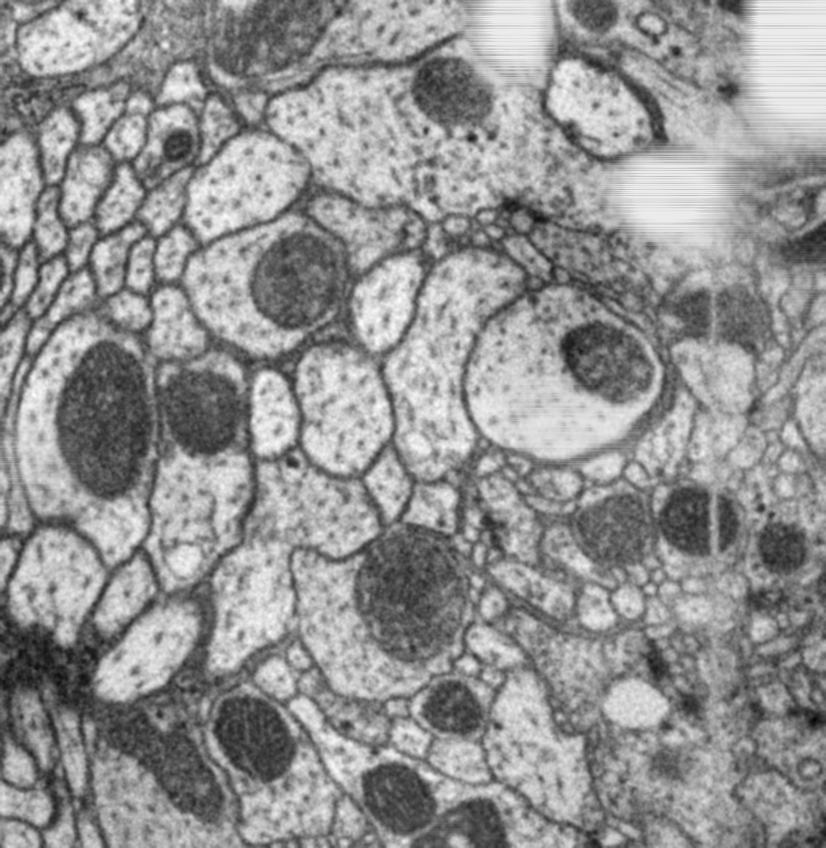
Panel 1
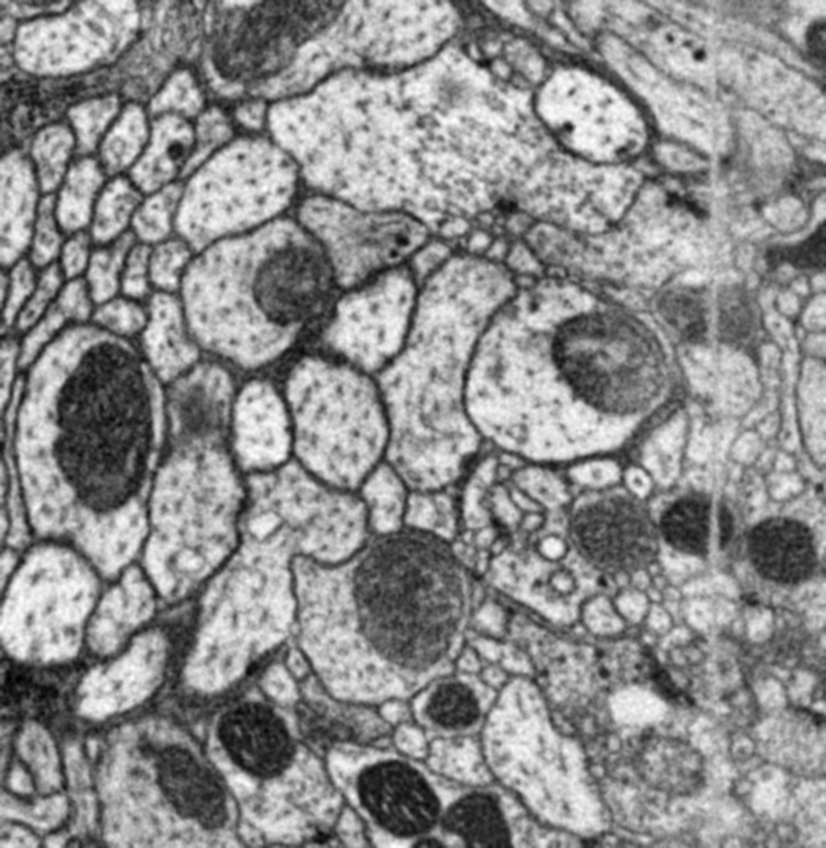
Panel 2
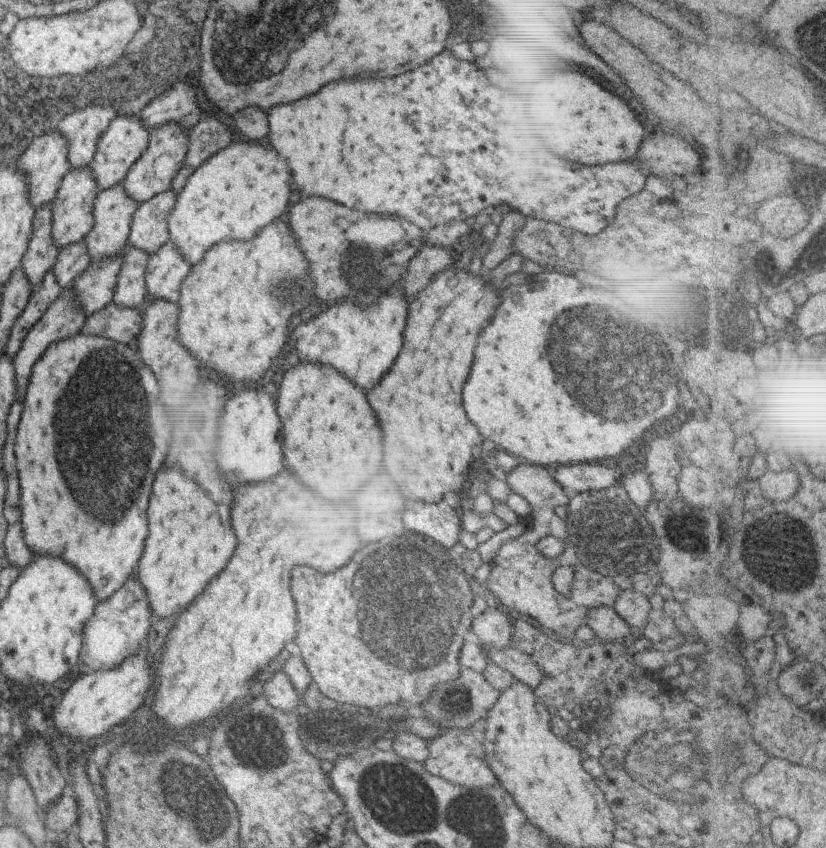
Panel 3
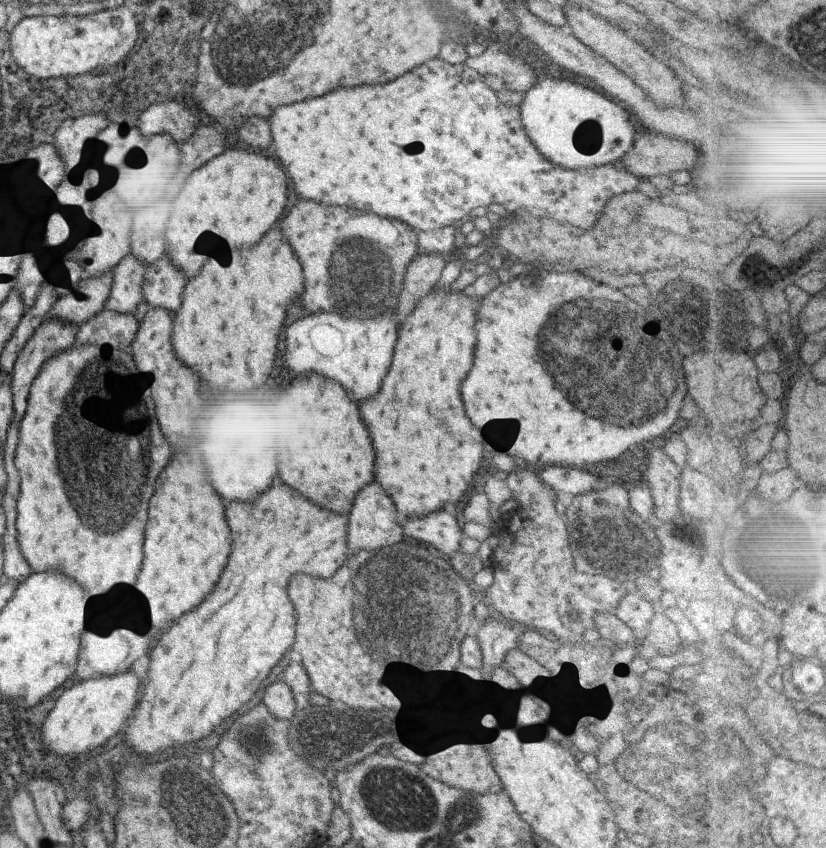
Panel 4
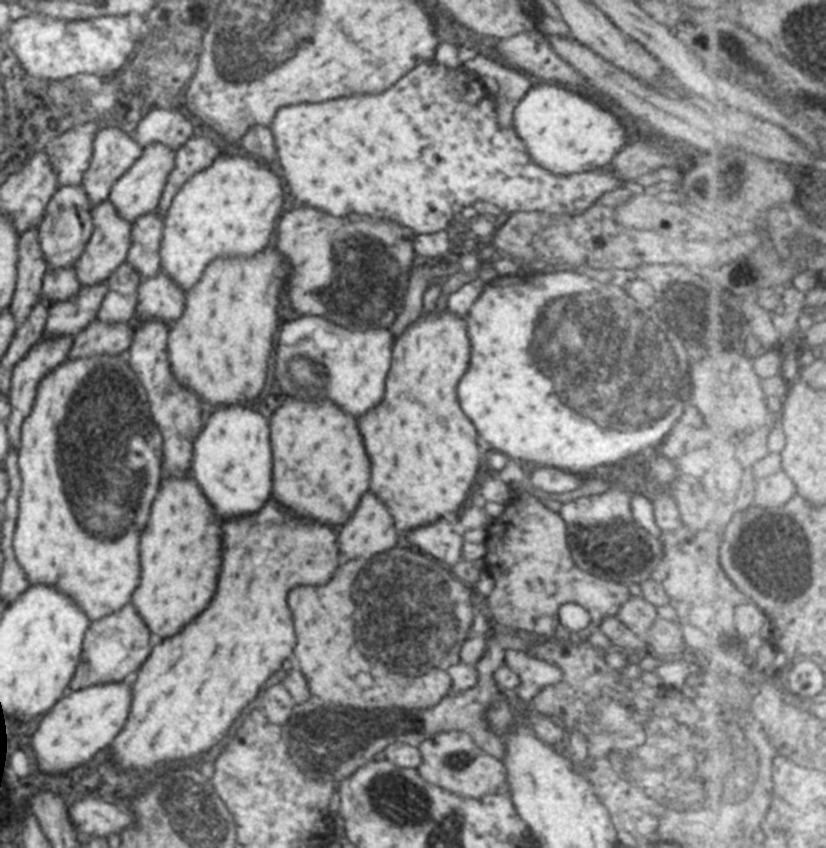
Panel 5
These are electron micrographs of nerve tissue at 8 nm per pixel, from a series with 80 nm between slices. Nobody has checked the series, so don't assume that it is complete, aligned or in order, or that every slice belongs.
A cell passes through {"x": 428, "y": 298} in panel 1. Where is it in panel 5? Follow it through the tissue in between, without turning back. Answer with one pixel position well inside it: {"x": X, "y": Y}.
{"x": 423, "y": 452}

